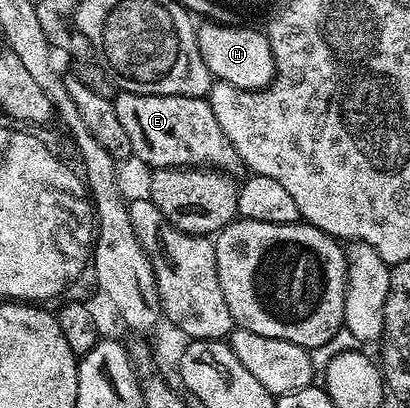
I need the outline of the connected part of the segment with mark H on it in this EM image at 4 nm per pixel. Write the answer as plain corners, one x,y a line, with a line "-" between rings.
202,22
196,28
196,42
200,46
200,58
208,66
214,80
223,80
244,90
266,88
274,80
274,59
265,31
234,25

